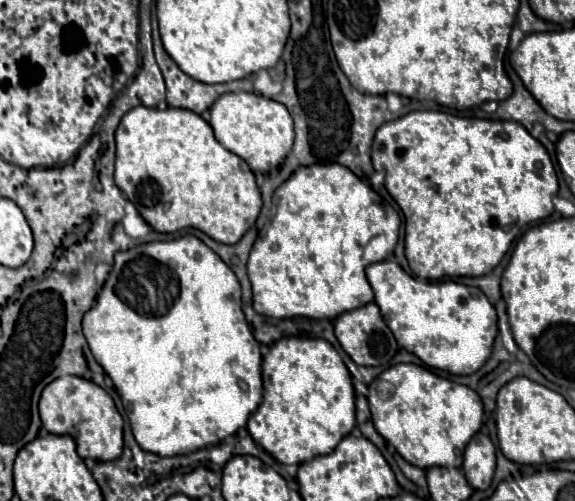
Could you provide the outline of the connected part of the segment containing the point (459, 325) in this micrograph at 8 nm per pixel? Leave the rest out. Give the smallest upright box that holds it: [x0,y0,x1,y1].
[366,260,498,376]

